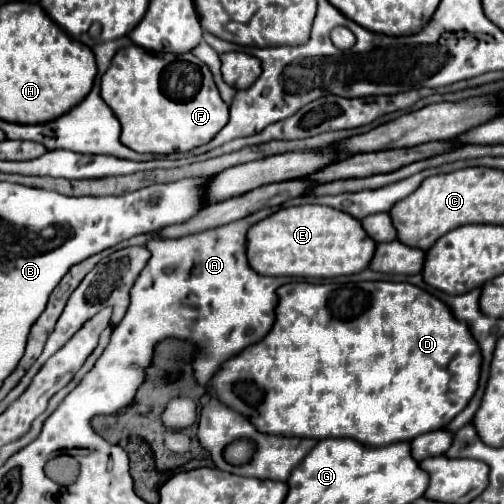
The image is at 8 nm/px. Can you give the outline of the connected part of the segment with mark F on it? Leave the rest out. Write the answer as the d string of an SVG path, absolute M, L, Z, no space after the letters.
M137 45L123 47L115 53L111 67L101 77L101 97L121 121L121 143L137 153L167 155L175 151L191 151L209 143L229 121L229 105L221 99L211 71L191 53L151 53Z

